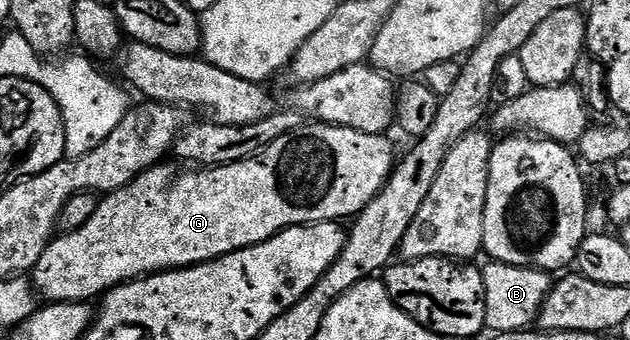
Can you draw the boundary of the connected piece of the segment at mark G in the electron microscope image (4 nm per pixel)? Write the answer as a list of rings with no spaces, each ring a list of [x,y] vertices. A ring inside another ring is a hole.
[[[308,123],[305,129],[293,128],[283,133],[274,143],[270,143],[260,153],[253,157],[247,157],[244,161],[230,163],[229,165],[218,165],[215,167],[200,167],[196,173],[180,173],[176,177],[176,169],[169,163],[161,163],[144,173],[137,173],[132,181],[118,191],[107,194],[99,202],[97,210],[92,218],[88,219],[85,226],[72,232],[61,232],[53,236],[52,242],[42,251],[42,259],[34,266],[30,274],[30,280],[39,296],[45,302],[55,303],[58,301],[87,301],[91,302],[92,297],[99,298],[116,289],[120,285],[126,285],[129,281],[141,280],[145,275],[154,273],[166,273],[170,269],[186,269],[190,265],[203,265],[206,261],[217,261],[219,257],[230,255],[239,249],[249,249],[274,235],[278,235],[283,229],[289,229],[295,225],[313,225],[319,221],[340,221],[355,218],[367,205],[380,194],[380,189],[386,184],[392,175],[393,168],[398,160],[398,153],[392,150],[392,145],[387,136],[378,133],[363,133],[354,131],[350,127],[338,127],[337,125],[322,125],[319,123]]]

